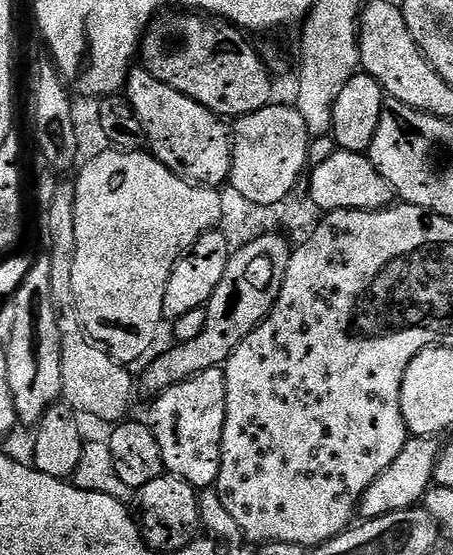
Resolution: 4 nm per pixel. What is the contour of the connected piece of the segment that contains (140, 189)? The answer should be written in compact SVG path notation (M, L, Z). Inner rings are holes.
M118 147L108 148L108 153L99 153L83 170L78 170L79 177L75 181L75 230L77 231L77 255L73 259L73 299L79 312L79 318L83 320L83 326L87 334L98 341L108 353L117 361L132 363L138 357L143 357L151 349L155 336L159 333L159 324L164 324L163 300L165 299L165 287L169 283L169 275L173 267L197 243L201 235L212 232L221 220L220 194L214 188L206 185L193 185L183 177L178 177L165 163L151 156L147 151L124 151Z

